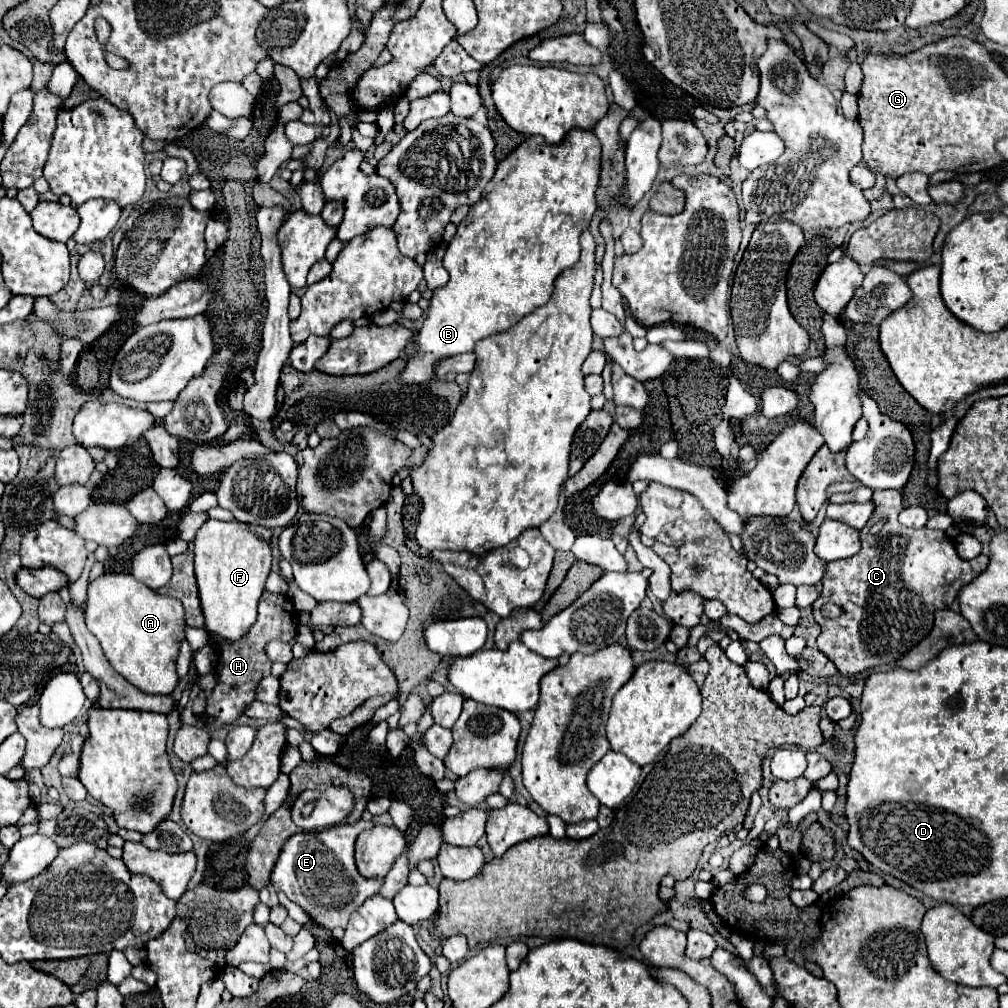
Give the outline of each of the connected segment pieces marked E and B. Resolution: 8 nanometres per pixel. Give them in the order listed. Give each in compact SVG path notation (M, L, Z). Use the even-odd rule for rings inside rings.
M356 821L354 825L334 825L324 831L304 831L292 835L272 869L272 885L276 891L282 891L290 901L298 903L312 921L328 929L346 927L350 911L360 907L372 891L380 891L382 879L364 879L354 865L354 843L356 837L370 829L370 821Z
M572 129L562 145L550 145L540 139L540 135L528 137L498 165L492 183L484 189L482 199L470 207L468 217L462 219L446 249L444 267L450 273L450 279L444 287L434 291L426 321L418 335L412 337L416 353L408 357L406 367L400 371L400 385L424 385L436 379L436 363L440 363L440 359L474 351L474 345L480 339L510 329L524 315L550 299L554 279L578 261L578 237L590 225L598 209L596 189L600 181L600 151L600 141L592 131Z

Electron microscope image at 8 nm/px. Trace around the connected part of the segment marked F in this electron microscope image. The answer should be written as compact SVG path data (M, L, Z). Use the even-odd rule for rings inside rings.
M208 519L196 533L194 559L206 631L232 641L240 639L258 615L258 599L272 563L272 549L268 541L258 537L246 523Z

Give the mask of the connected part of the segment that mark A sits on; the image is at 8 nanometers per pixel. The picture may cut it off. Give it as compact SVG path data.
M102 573L88 583L86 625L98 637L114 671L144 693L170 695L178 685L176 657L186 639L182 601L146 587L132 573Z

